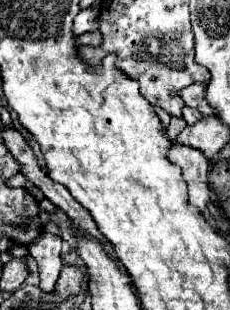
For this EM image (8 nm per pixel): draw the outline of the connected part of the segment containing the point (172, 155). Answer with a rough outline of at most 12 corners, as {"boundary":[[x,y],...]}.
{"boundary":[[173,144],[167,158],[181,166],[189,204],[207,210],[209,160]]}

